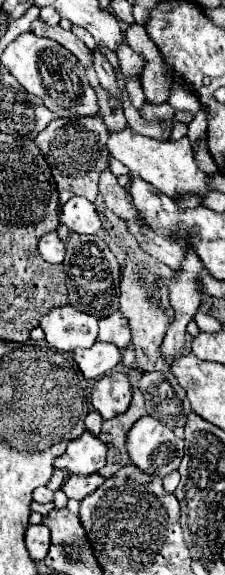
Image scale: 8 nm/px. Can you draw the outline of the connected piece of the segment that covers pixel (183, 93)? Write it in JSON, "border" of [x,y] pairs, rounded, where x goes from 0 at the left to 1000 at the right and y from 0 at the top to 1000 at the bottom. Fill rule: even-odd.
{"border":[[[791,144],[764,148],[764,162],[756,162],[747,179],[756,179],[782,193],[827,193],[827,197],[853,197],[853,200],[871,200],[871,197],[889,193],[889,176],[880,176],[880,169],[871,169],[853,158],[836,158],[836,155],[818,155],[809,148],[791,148]]]}

